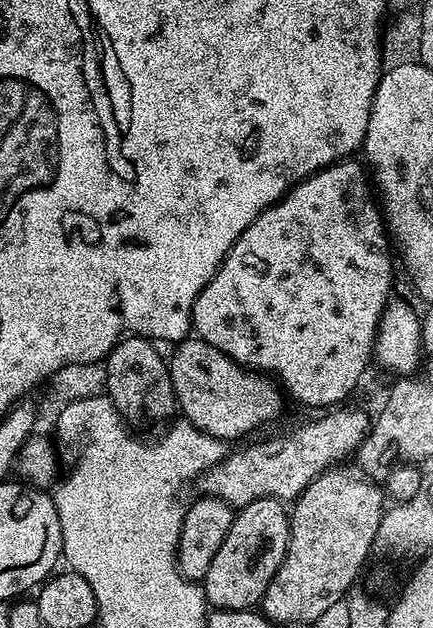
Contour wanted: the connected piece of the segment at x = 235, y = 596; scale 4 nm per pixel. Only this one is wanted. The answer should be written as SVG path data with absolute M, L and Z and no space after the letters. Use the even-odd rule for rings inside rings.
M278 499L250 501L250 505L241 507L235 512L230 533L226 533L222 549L214 553L214 561L210 561L210 569L206 569L206 577L202 580L204 596L213 608L222 611L246 611L255 608L263 600L274 573L278 573L278 565L282 565L286 557L289 518L289 508Z

